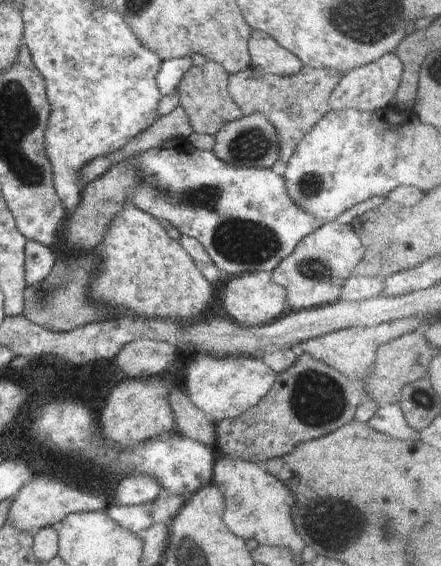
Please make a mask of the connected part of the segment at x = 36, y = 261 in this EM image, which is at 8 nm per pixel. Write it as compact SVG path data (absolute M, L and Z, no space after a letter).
M29 241L24 250L24 277L27 286L40 283L51 272L55 255L43 244Z

